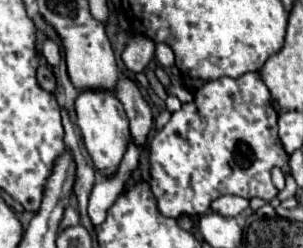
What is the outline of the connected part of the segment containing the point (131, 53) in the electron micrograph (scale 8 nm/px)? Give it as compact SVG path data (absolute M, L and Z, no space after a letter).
M132 34L128 46L122 54L126 68L130 68L132 72L142 72L148 66L148 62L154 58L154 48L156 48L156 44L150 38Z

